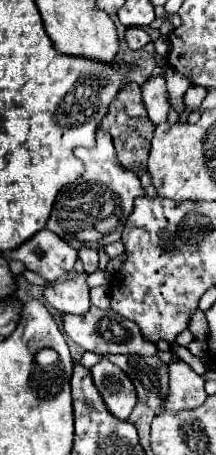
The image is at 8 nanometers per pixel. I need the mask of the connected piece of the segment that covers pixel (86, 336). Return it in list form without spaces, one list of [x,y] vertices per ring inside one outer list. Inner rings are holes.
[[[91,306],[89,312],[81,314],[81,316],[73,316],[73,314],[61,314],[61,322],[63,322],[63,330],[65,334],[79,346],[83,346],[89,352],[95,352],[99,356],[105,354],[159,354],[157,346],[153,344],[145,344],[141,332],[137,334],[137,326],[131,320],[125,320],[121,316],[117,316],[117,312],[113,310],[101,310],[97,306]]]

